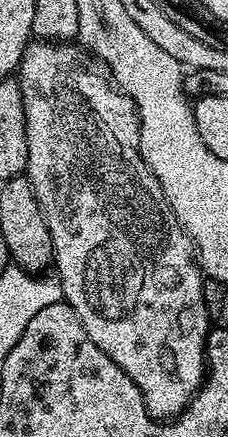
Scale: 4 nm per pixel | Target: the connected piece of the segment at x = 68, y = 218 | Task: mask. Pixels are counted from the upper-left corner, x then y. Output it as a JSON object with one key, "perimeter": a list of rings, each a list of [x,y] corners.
{"perimeter":[[[31,41],[26,47],[22,62],[16,71],[20,84],[20,92],[24,96],[24,116],[26,117],[26,135],[28,136],[28,165],[25,177],[30,179],[36,200],[42,209],[42,216],[46,219],[46,226],[52,236],[54,249],[53,269],[56,277],[62,283],[62,296],[66,303],[80,316],[84,324],[84,332],[140,388],[144,404],[153,418],[159,420],[173,420],[189,406],[194,395],[202,386],[202,379],[206,377],[206,336],[212,329],[211,315],[206,312],[202,287],[204,275],[196,261],[194,244],[190,235],[182,229],[173,209],[167,204],[164,192],[160,188],[160,180],[144,164],[140,156],[140,132],[138,131],[138,110],[134,101],[123,94],[113,81],[104,73],[104,67],[95,55],[78,44],[59,44],[56,42]]]}

